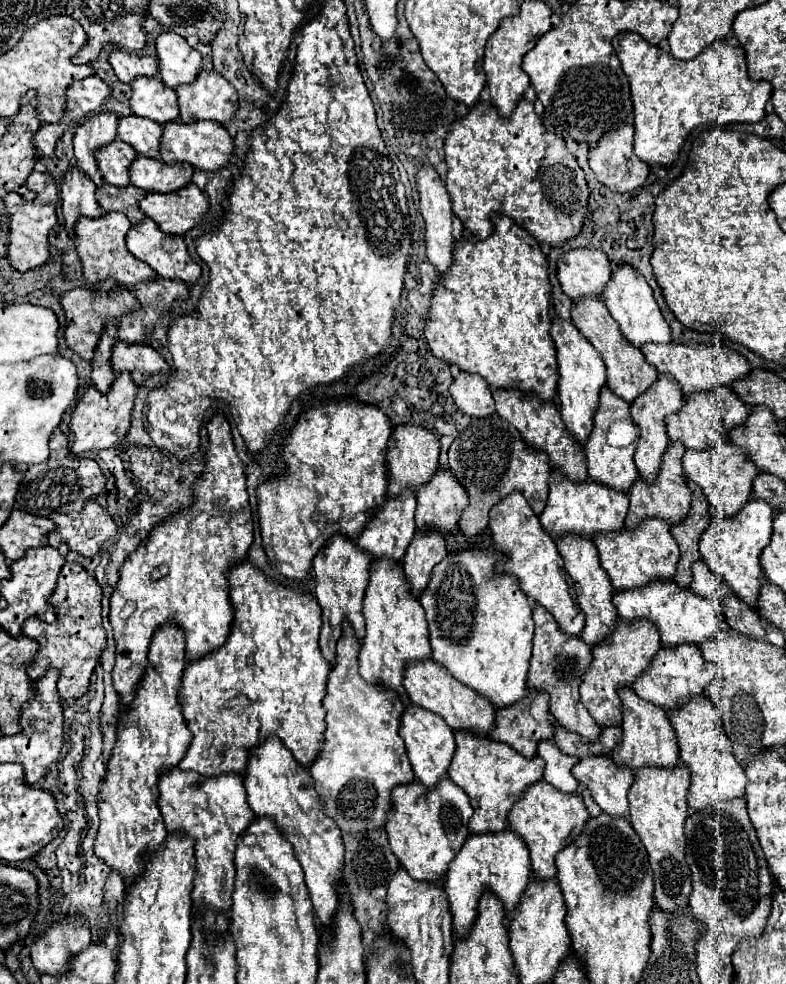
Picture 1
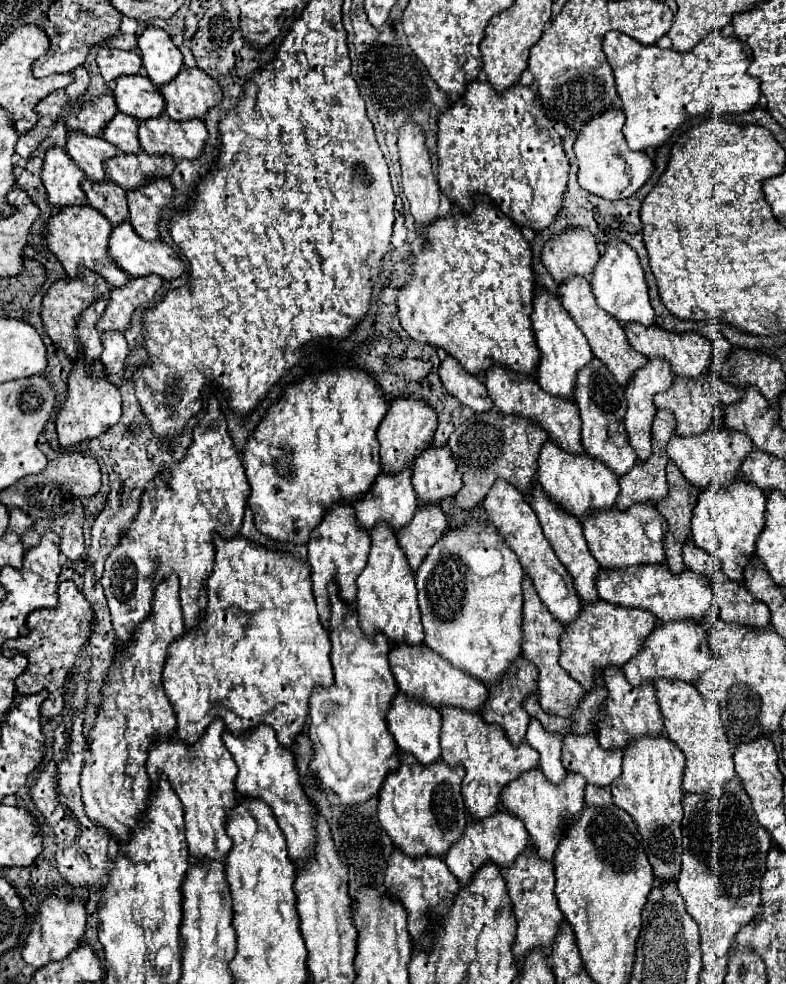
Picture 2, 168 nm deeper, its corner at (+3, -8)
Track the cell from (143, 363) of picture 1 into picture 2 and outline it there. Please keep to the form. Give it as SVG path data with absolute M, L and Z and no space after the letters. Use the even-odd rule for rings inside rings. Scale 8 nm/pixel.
M104 332L100 340L104 346L100 362L104 364L104 368L108 372L108 380L118 386L122 382L122 376L124 376L126 356L128 356L130 348L120 332Z

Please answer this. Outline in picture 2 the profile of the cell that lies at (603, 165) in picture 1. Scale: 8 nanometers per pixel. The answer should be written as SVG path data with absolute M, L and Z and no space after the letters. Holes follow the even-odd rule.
M608 108L608 112L588 120L588 124L578 130L574 142L574 154L578 158L578 184L584 190L606 200L618 200L636 194L654 170L654 162L646 152L632 152L628 148L622 134L624 120L626 118L622 110Z

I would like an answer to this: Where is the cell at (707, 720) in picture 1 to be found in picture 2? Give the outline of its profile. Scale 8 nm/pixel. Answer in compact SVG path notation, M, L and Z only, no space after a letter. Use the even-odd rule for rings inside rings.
M660 680L660 684L654 686L664 718L664 734L672 742L676 742L686 756L682 788L686 792L706 792L710 790L710 786L724 786L726 782L730 782L736 772L732 760L732 746L726 738L720 716L710 716L706 712L704 698L694 684L680 684L680 680Z

